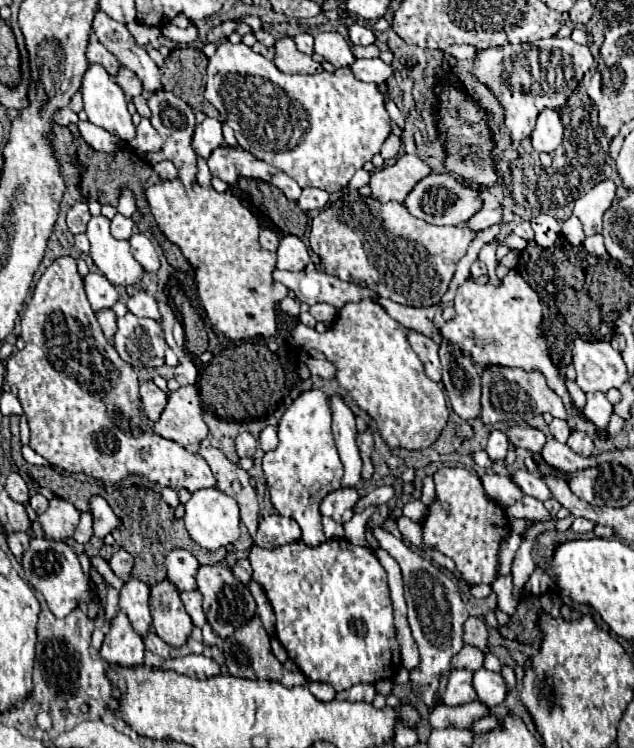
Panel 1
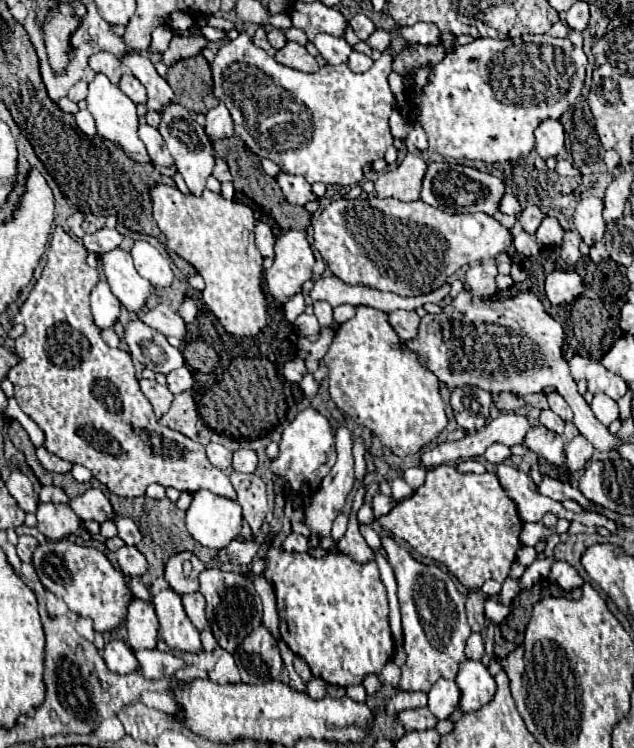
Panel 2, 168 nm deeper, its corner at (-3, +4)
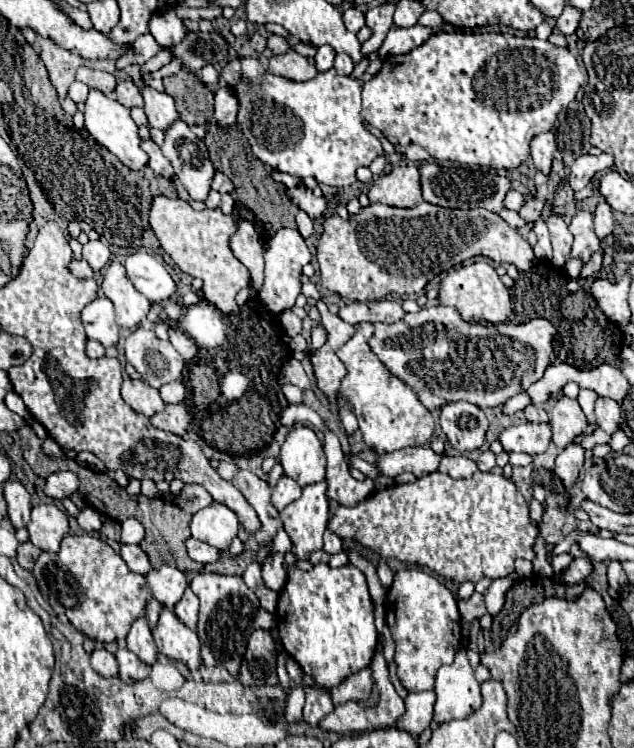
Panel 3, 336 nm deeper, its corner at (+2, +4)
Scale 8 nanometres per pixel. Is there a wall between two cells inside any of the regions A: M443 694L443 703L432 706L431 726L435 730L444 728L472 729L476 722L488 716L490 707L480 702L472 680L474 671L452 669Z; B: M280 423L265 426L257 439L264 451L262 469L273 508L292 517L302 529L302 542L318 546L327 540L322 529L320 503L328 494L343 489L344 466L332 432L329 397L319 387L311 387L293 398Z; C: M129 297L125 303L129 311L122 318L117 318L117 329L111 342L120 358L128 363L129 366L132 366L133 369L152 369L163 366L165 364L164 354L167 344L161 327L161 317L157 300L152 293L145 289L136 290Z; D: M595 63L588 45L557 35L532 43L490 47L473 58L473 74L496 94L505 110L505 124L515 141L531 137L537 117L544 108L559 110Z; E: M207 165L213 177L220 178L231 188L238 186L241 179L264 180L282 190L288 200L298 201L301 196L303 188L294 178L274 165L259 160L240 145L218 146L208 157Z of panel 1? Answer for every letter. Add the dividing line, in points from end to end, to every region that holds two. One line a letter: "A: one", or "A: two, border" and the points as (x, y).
A: two, border (476, 699), (461, 705), (442, 703)
B: two, border (277, 426), (276, 435), (278, 443), (273, 449), (264, 452)
C: two, border (128, 311), (138, 316), (152, 317), (160, 323)
D: one
E: one

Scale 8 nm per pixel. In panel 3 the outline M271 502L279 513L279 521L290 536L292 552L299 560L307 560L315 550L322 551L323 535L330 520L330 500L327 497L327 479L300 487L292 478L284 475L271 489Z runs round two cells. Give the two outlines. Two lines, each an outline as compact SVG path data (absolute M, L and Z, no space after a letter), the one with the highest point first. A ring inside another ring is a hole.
M284 475L277 482L275 488L271 489L271 502L280 513L290 503L300 498L302 490L303 487L300 487L292 478Z
M327 479L303 487L302 494L298 500L286 506L279 513L279 521L283 529L290 536L292 552L299 560L307 560L315 550L322 551L323 535L327 530L330 520L330 500L327 497Z

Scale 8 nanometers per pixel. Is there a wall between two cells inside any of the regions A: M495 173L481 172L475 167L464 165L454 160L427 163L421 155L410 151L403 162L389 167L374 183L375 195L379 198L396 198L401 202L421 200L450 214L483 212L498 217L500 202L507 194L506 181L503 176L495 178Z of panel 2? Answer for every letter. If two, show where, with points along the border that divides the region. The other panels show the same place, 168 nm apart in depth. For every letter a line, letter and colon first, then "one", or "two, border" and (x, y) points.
A: two, border (428, 163), (421, 180), (420, 198)

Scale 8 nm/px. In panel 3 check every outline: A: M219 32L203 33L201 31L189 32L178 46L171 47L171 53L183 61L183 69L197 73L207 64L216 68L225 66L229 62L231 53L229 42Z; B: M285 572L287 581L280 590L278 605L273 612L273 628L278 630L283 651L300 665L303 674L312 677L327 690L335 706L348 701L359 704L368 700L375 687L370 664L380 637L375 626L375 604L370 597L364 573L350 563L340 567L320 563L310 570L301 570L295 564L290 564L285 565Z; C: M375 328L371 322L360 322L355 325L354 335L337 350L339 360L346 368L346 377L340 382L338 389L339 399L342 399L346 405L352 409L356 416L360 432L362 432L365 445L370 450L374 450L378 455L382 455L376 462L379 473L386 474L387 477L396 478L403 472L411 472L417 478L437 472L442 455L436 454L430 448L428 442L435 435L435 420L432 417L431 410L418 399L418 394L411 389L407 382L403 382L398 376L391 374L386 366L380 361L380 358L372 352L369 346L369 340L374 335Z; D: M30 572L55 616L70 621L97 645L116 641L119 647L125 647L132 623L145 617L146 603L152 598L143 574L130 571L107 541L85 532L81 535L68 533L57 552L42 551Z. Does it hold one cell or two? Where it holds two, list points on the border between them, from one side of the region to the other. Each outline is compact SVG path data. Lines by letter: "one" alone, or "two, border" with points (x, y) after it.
A: one
B: two, border (369, 667), (367, 666), (356, 673), (352, 673), (344, 681), (326, 689)
C: two, border (427, 444), (402, 447), (382, 455)
D: one

